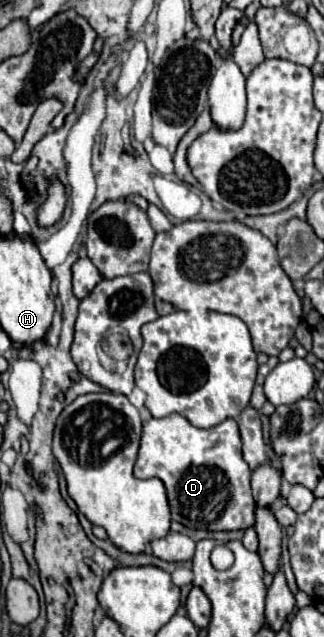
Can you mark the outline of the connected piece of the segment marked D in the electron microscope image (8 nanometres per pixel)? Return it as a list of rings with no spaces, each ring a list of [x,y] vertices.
[[[181,414],[151,418],[143,424],[141,448],[133,468],[141,480],[159,478],[165,484],[171,518],[199,530],[247,530],[255,526],[255,500],[251,496],[251,470],[241,456],[241,434],[233,418],[201,430]]]

